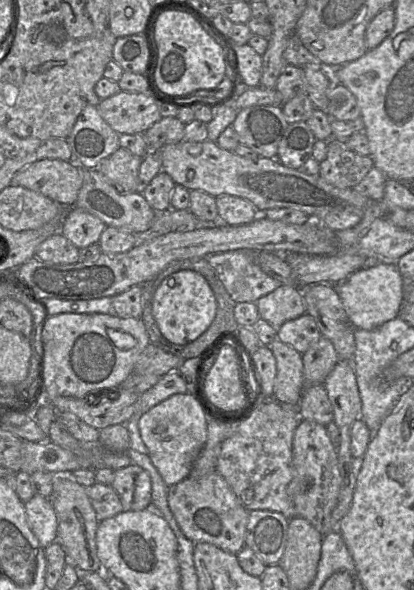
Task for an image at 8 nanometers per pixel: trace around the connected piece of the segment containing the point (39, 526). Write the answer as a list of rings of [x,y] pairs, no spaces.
[[[34,495],[25,503],[25,511],[29,527],[42,547],[57,540],[57,516],[49,498]]]

